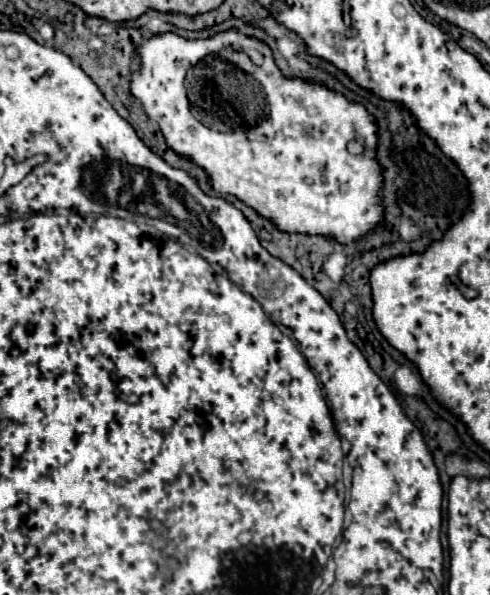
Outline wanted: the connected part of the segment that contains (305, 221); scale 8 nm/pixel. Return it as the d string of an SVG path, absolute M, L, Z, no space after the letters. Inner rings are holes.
M234 28L218 32L206 40L188 40L174 32L154 34L146 42L136 46L136 60L140 62L140 68L130 74L130 94L142 104L146 116L158 124L168 148L180 158L186 158L200 166L216 192L236 196L246 206L254 208L260 216L274 222L278 230L332 236L340 244L360 240L368 232L384 224L384 206L380 196L382 166L376 160L378 122L362 104L348 100L344 94L334 92L324 84L308 82L302 78L286 78L276 66L272 50L266 42L244 36ZM210 52L218 52L224 60L236 64L262 84L269 108L268 118L262 124L250 130L226 133L211 130L192 116L192 105L184 86L184 76L188 68L192 68ZM350 140L362 142L364 154L350 156L346 150L346 144Z

